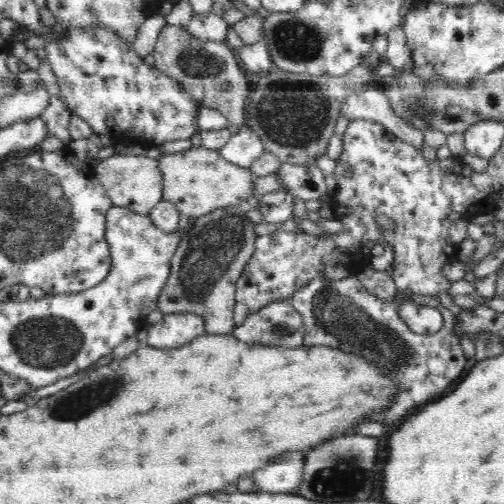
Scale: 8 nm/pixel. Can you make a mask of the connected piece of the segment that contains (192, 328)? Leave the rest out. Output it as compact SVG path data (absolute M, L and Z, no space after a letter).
M194 313L167 314L147 330L148 346L173 349L206 335L204 319Z

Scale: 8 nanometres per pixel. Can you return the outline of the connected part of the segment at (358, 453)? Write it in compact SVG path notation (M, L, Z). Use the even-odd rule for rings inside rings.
M342 436L342 438L334 438L326 444L316 446L312 452L306 454L302 484L298 486L296 494L306 499L312 498L315 502L350 503L351 501L368 500L372 496L372 490L378 484L376 476L380 476L380 472L376 474L378 452L380 452L380 442L376 438L370 438L370 436Z

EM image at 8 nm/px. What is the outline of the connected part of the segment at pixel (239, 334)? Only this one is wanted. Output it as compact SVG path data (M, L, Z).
M280 299L250 315L232 336L244 343L296 348L303 345L305 328L290 299Z

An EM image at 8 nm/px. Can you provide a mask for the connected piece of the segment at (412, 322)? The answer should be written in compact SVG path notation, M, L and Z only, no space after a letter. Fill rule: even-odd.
M412 300L402 301L398 305L400 318L418 334L438 332L443 325L443 316L438 309L424 308Z

